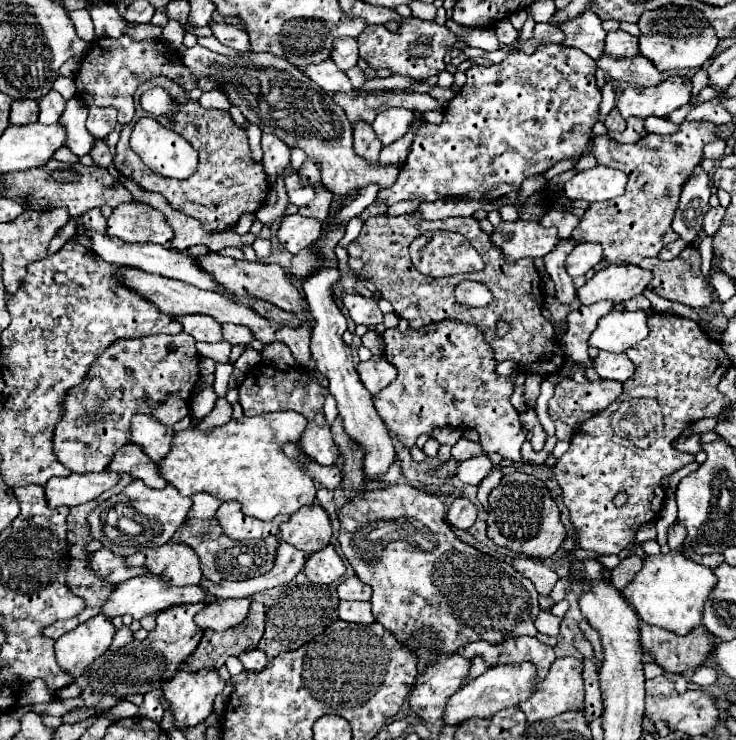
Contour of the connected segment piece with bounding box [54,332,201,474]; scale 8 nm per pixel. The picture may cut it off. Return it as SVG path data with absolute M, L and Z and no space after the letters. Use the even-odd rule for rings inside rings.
M184 332L170 336L146 336L146 338L134 338L134 340L118 340L114 342L94 364L84 382L76 388L72 388L66 398L66 414L62 422L56 426L54 434L54 454L58 456L60 464L64 464L70 472L86 474L86 472L104 472L108 462L112 460L112 454L120 450L120 446L128 444L130 438L130 418L138 412L144 412L148 416L154 416L158 422L172 426L184 416L190 414L188 400L190 392L200 380L198 367L200 356L196 352L196 340Z

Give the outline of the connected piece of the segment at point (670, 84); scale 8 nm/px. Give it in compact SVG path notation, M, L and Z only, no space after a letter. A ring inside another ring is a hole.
M672 76L664 80L660 86L652 88L640 90L636 86L628 86L620 94L616 108L624 118L630 116L636 116L640 120L646 120L650 116L664 118L670 112L686 106L690 102L690 94L692 94L690 80L682 76Z

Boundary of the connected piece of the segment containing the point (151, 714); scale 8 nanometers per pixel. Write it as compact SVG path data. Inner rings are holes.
M152 690L152 692L144 694L144 702L142 702L140 710L138 710L140 716L150 718L150 720L154 720L154 722L160 722L160 720L162 720L162 714L164 714L164 708L162 708L162 704L160 704L160 698L162 698L160 690Z

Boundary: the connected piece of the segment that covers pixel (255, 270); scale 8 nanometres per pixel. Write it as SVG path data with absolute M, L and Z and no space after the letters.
M216 252L206 254L206 256L196 256L196 264L202 270L206 270L208 274L212 274L212 278L216 278L216 284L220 284L224 290L228 290L228 294L236 296L238 300L242 300L244 296L252 296L252 298L258 298L258 300L266 300L266 302L270 302L270 304L274 304L274 306L278 306L286 312L294 312L294 314L302 312L300 302L304 300L304 296L292 286L286 272L276 264L234 260L234 258L220 256Z

